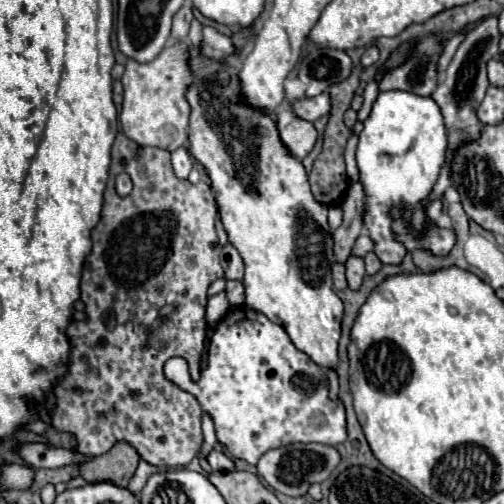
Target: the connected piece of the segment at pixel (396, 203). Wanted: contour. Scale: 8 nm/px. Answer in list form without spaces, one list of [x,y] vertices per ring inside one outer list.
[[[391,90],[381,92],[373,104],[371,116],[365,120],[363,132],[357,144],[357,168],[359,182],[365,192],[363,228],[375,242],[373,252],[381,264],[401,266],[409,252],[403,242],[397,240],[393,228],[393,210],[401,210],[401,220],[411,224],[413,212],[423,206],[423,200],[431,196],[431,190],[445,164],[447,152],[447,128],[439,108],[431,98],[419,98],[411,92]]]

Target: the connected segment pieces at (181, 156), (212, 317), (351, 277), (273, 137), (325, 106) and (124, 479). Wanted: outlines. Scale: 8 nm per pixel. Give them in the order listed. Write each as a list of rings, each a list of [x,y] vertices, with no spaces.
[[[183,146],[171,152],[171,162],[173,162],[173,170],[175,170],[175,174],[179,178],[187,178],[189,176],[189,172],[193,168],[193,160],[191,160],[191,156],[187,154],[187,150]]]
[[[221,292],[217,296],[211,296],[209,302],[207,302],[207,322],[209,324],[219,322],[225,316],[227,308],[229,308],[229,300],[227,300],[225,292]]]
[[[349,258],[347,264],[347,284],[349,284],[349,290],[359,290],[361,284],[363,284],[363,278],[365,278],[365,266],[363,266],[363,260],[361,258]]]
[[[191,48],[187,64],[193,74],[193,84],[189,84],[185,92],[187,104],[191,106],[187,130],[189,150],[193,158],[207,170],[223,228],[229,236],[229,242],[237,248],[245,262],[245,306],[283,326],[293,344],[315,364],[335,368],[343,302],[331,288],[331,266],[335,256],[333,238],[327,224],[327,206],[313,198],[305,166],[283,144],[275,116],[251,106],[243,98],[237,68],[225,58],[211,58],[205,48],[199,52],[193,52]]]
[[[327,92],[315,96],[315,98],[305,98],[303,102],[295,100],[293,102],[293,112],[303,118],[303,120],[309,120],[309,122],[315,122],[317,118],[325,116],[329,110],[331,110],[331,98]]]
[[[117,442],[109,452],[95,456],[89,462],[81,462],[79,474],[87,482],[111,480],[119,486],[127,486],[139,460],[137,450],[129,442]]]

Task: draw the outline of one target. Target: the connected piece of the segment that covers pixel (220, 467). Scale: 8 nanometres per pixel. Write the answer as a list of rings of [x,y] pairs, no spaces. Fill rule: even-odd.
[[[213,450],[213,452],[209,454],[207,462],[209,462],[211,468],[217,470],[217,472],[233,472],[233,470],[235,470],[235,462],[233,462],[227,454],[223,454],[223,452],[219,452],[219,450]]]

